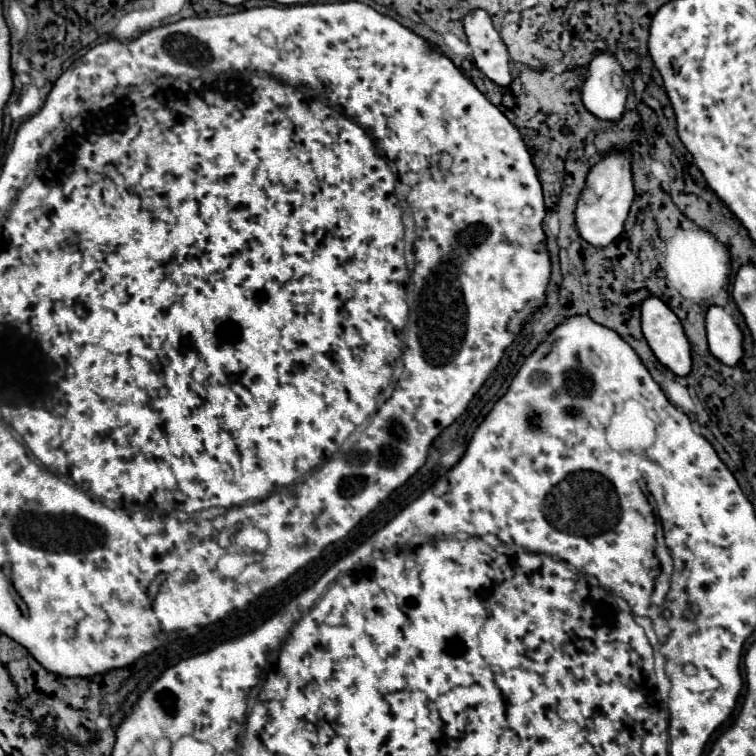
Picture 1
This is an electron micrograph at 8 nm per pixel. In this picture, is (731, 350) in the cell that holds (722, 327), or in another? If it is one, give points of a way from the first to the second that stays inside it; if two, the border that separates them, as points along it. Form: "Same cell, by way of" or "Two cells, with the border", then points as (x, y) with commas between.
Same cell, by way of (733, 343)

